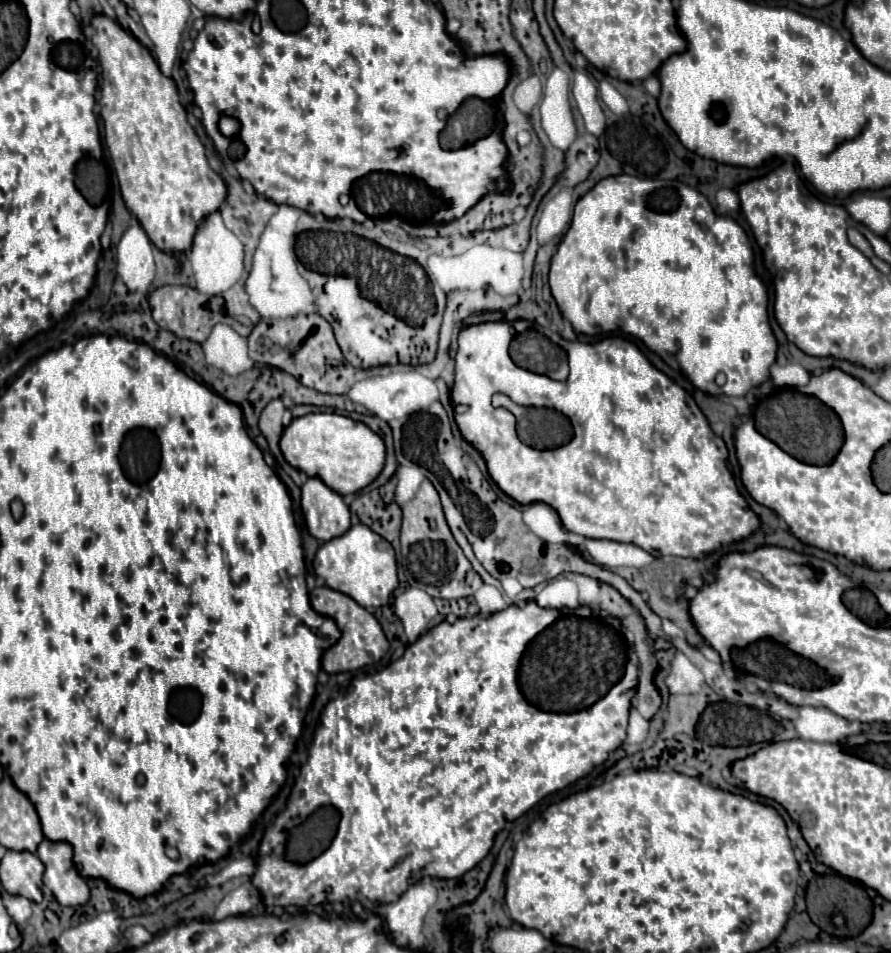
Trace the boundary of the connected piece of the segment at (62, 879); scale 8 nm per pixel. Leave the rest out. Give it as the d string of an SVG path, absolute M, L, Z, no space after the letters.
M44 839L36 853L44 863L44 885L60 905L84 905L90 899L90 889L72 863L70 843Z

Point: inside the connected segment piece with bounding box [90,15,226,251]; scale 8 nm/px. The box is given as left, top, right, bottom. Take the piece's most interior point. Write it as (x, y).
(164, 176)

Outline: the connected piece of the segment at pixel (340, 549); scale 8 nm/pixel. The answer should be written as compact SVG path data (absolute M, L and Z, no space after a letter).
M362 523L352 525L344 535L322 543L322 547L316 551L312 567L330 589L352 597L358 605L366 609L386 605L390 593L398 587L396 557L392 545Z

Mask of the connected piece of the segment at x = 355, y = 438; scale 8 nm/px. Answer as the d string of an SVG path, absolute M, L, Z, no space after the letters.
M310 413L294 419L282 433L280 449L284 459L308 477L322 479L340 495L366 487L384 467L384 441L364 423L338 413Z

